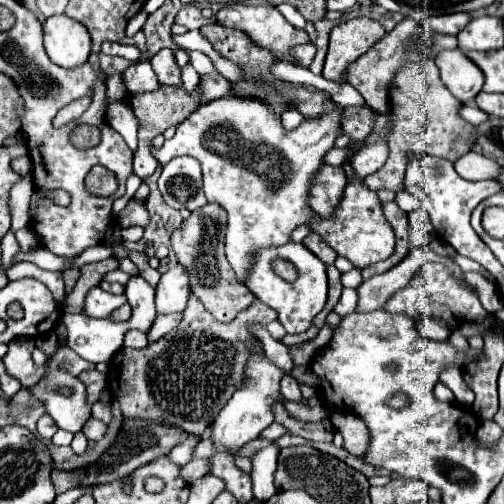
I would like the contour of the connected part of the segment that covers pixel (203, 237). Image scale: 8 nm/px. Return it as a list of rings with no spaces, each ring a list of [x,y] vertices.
[[[207,204],[191,212],[191,216],[183,220],[179,230],[171,234],[171,248],[175,250],[177,260],[187,268],[191,276],[191,292],[219,322],[231,322],[241,310],[245,310],[253,302],[249,288],[241,286],[235,280],[235,274],[225,258],[223,252],[225,226],[227,226],[225,210],[217,204]]]

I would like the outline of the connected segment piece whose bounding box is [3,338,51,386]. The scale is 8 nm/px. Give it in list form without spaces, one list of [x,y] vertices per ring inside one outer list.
[[[15,338],[9,344],[9,352],[3,356],[7,374],[17,378],[23,386],[33,386],[35,382],[39,382],[37,378],[41,378],[47,372],[47,364],[51,360],[51,356],[49,356],[43,366],[37,366],[31,358],[33,348],[35,348],[33,338]]]

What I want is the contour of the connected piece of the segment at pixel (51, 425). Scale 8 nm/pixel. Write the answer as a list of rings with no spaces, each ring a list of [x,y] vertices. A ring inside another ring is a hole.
[[[47,414],[39,418],[37,422],[37,432],[41,438],[51,438],[55,432],[57,432],[57,424],[53,422],[53,418],[49,418]]]

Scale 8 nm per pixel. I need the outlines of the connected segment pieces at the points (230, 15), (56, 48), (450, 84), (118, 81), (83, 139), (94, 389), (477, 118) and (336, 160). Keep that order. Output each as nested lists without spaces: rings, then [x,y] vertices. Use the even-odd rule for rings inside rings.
[[[242,3],[228,5],[217,13],[217,21],[219,24],[223,24],[223,26],[243,30],[255,44],[259,44],[261,48],[271,50],[279,58],[285,58],[289,54],[289,48],[293,48],[297,44],[307,44],[309,42],[309,36],[307,36],[305,30],[299,30],[299,28],[291,26],[283,18],[283,14],[279,10],[275,10],[271,5],[254,6]],[[241,24],[247,24],[247,26],[241,26]]]
[[[59,14],[43,20],[43,46],[55,64],[75,68],[89,58],[91,38],[81,22]]]
[[[459,48],[439,50],[437,66],[441,70],[441,80],[449,92],[463,104],[473,104],[483,86],[481,70],[477,70],[477,66],[473,66],[473,62],[469,62],[469,58],[465,58]]]
[[[122,73],[113,74],[106,82],[107,105],[122,100],[125,97],[126,88],[123,84]]]
[[[81,124],[72,131],[70,139],[75,147],[85,149],[97,146],[99,144],[99,138],[101,138],[101,132],[95,126]]]
[[[91,370],[91,372],[83,372],[79,378],[87,386],[87,402],[89,404],[95,404],[99,392],[103,388],[107,388],[107,374],[97,372],[97,370]]]
[[[463,106],[463,108],[461,108],[461,116],[463,116],[467,122],[475,124],[475,126],[491,118],[491,116],[489,116],[489,114],[485,114],[483,110],[479,110],[477,106]]]
[[[335,148],[335,150],[329,150],[329,154],[325,154],[325,164],[329,160],[329,164],[341,166],[341,162],[345,162],[345,158],[347,158],[347,148]]]

